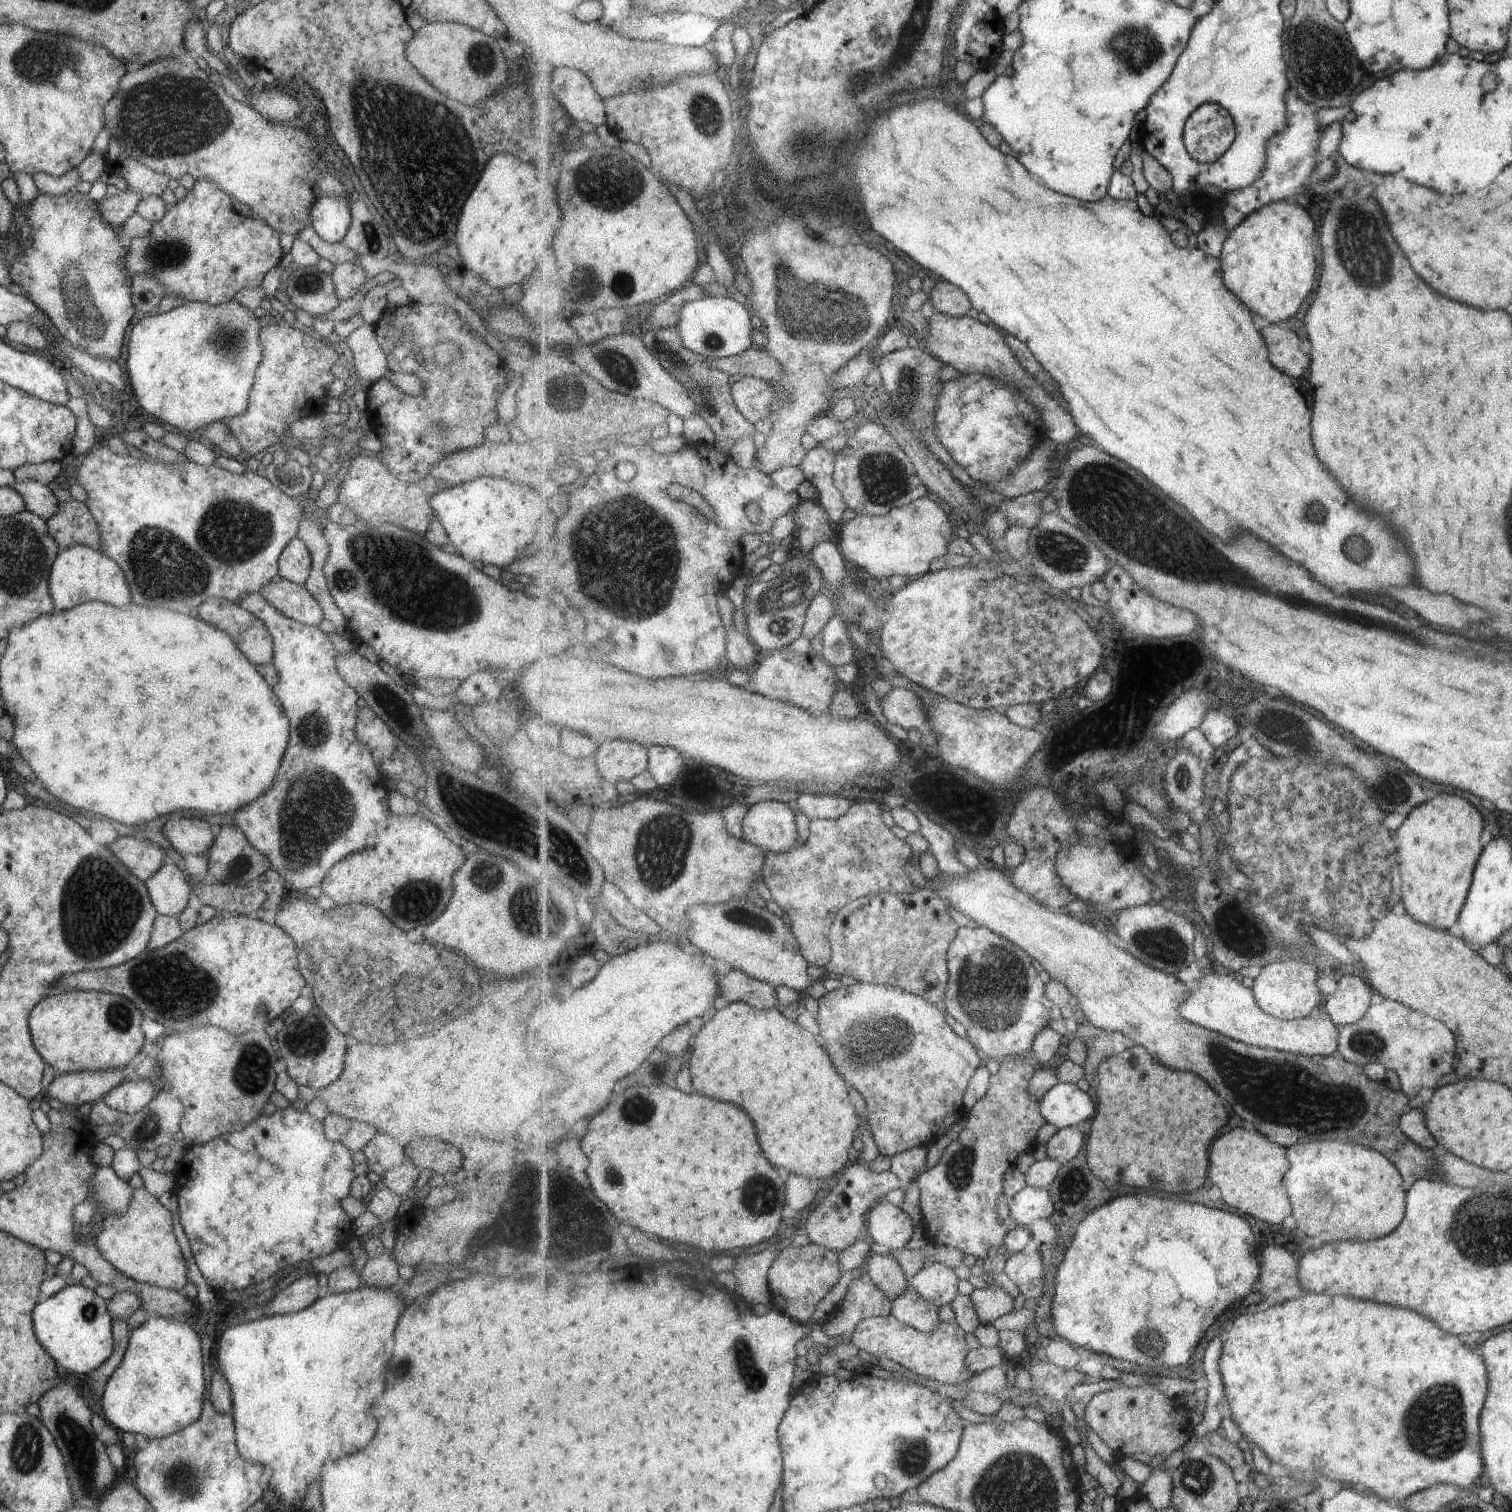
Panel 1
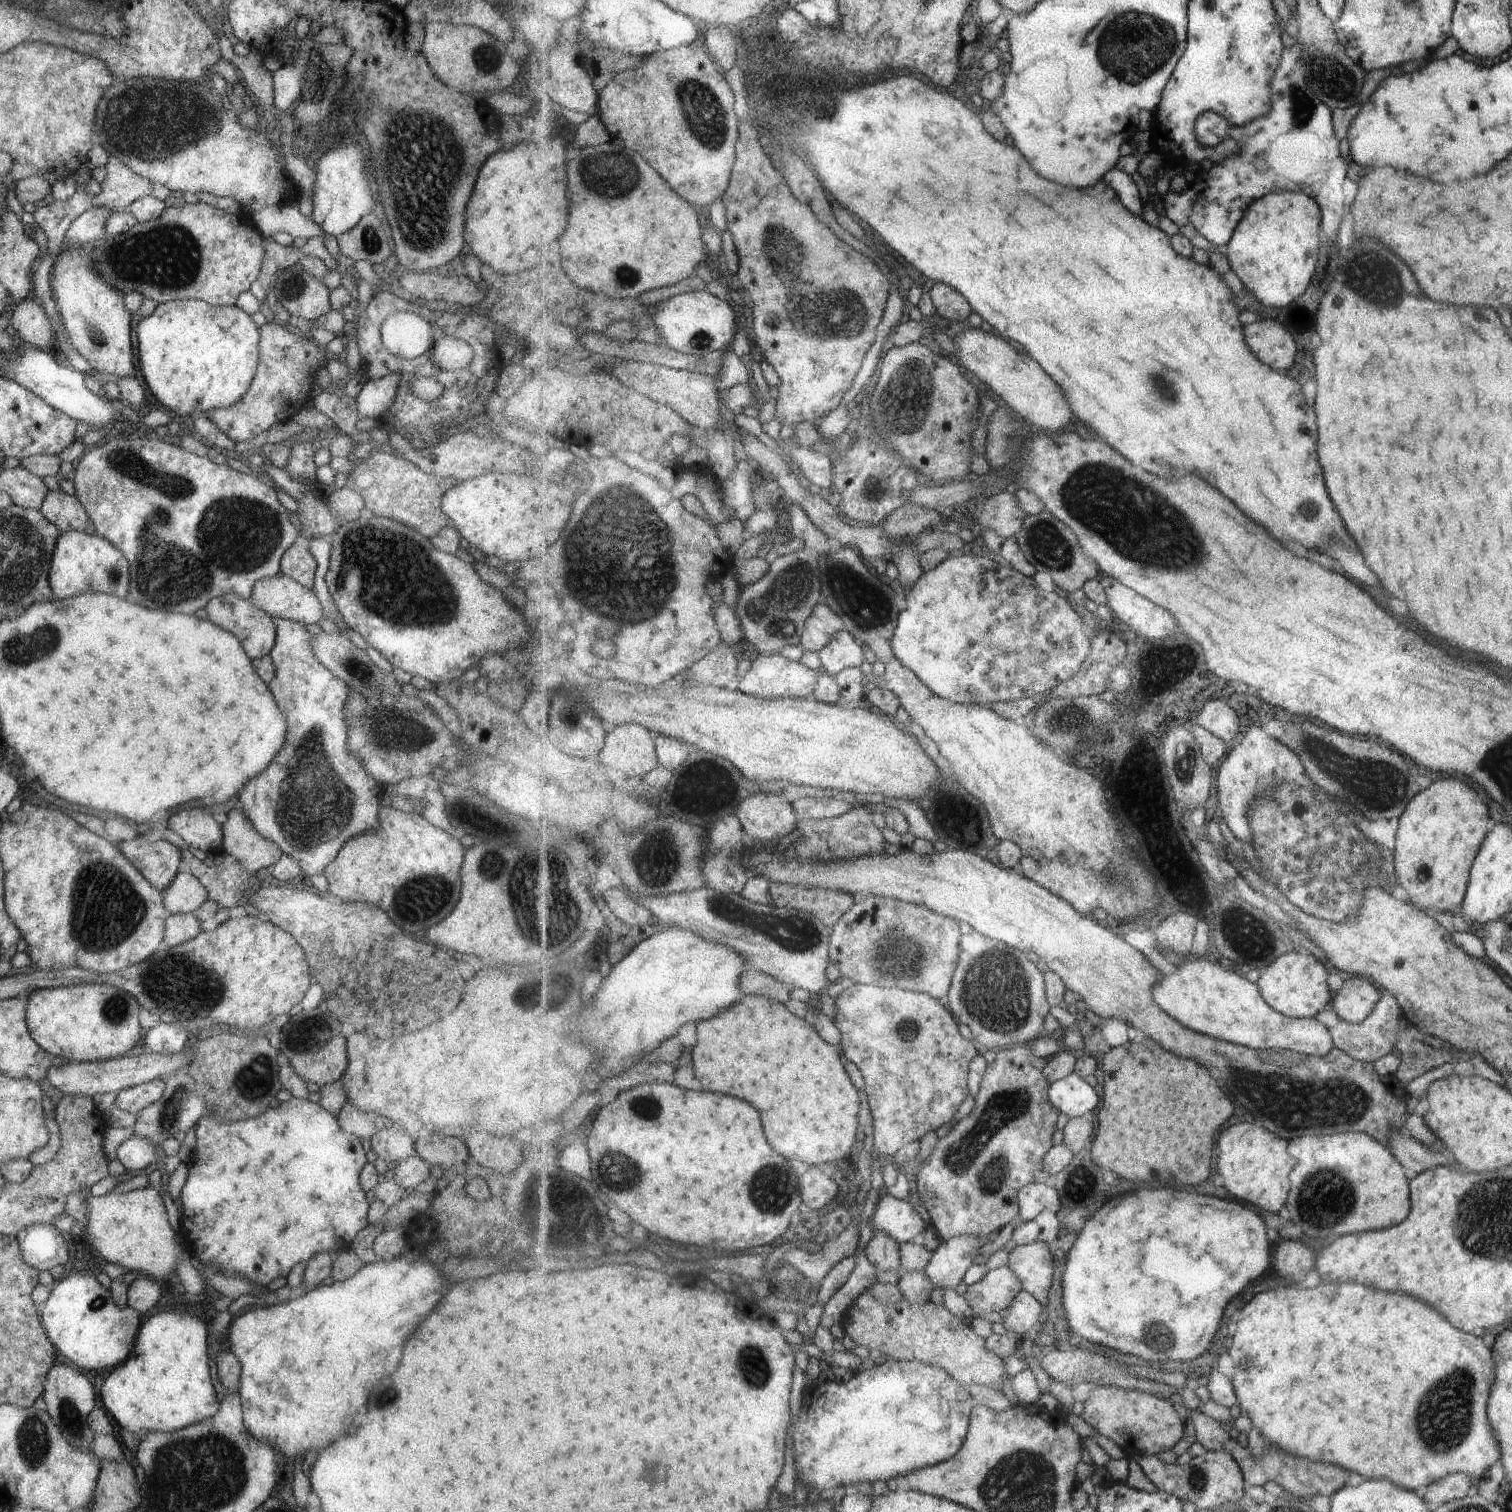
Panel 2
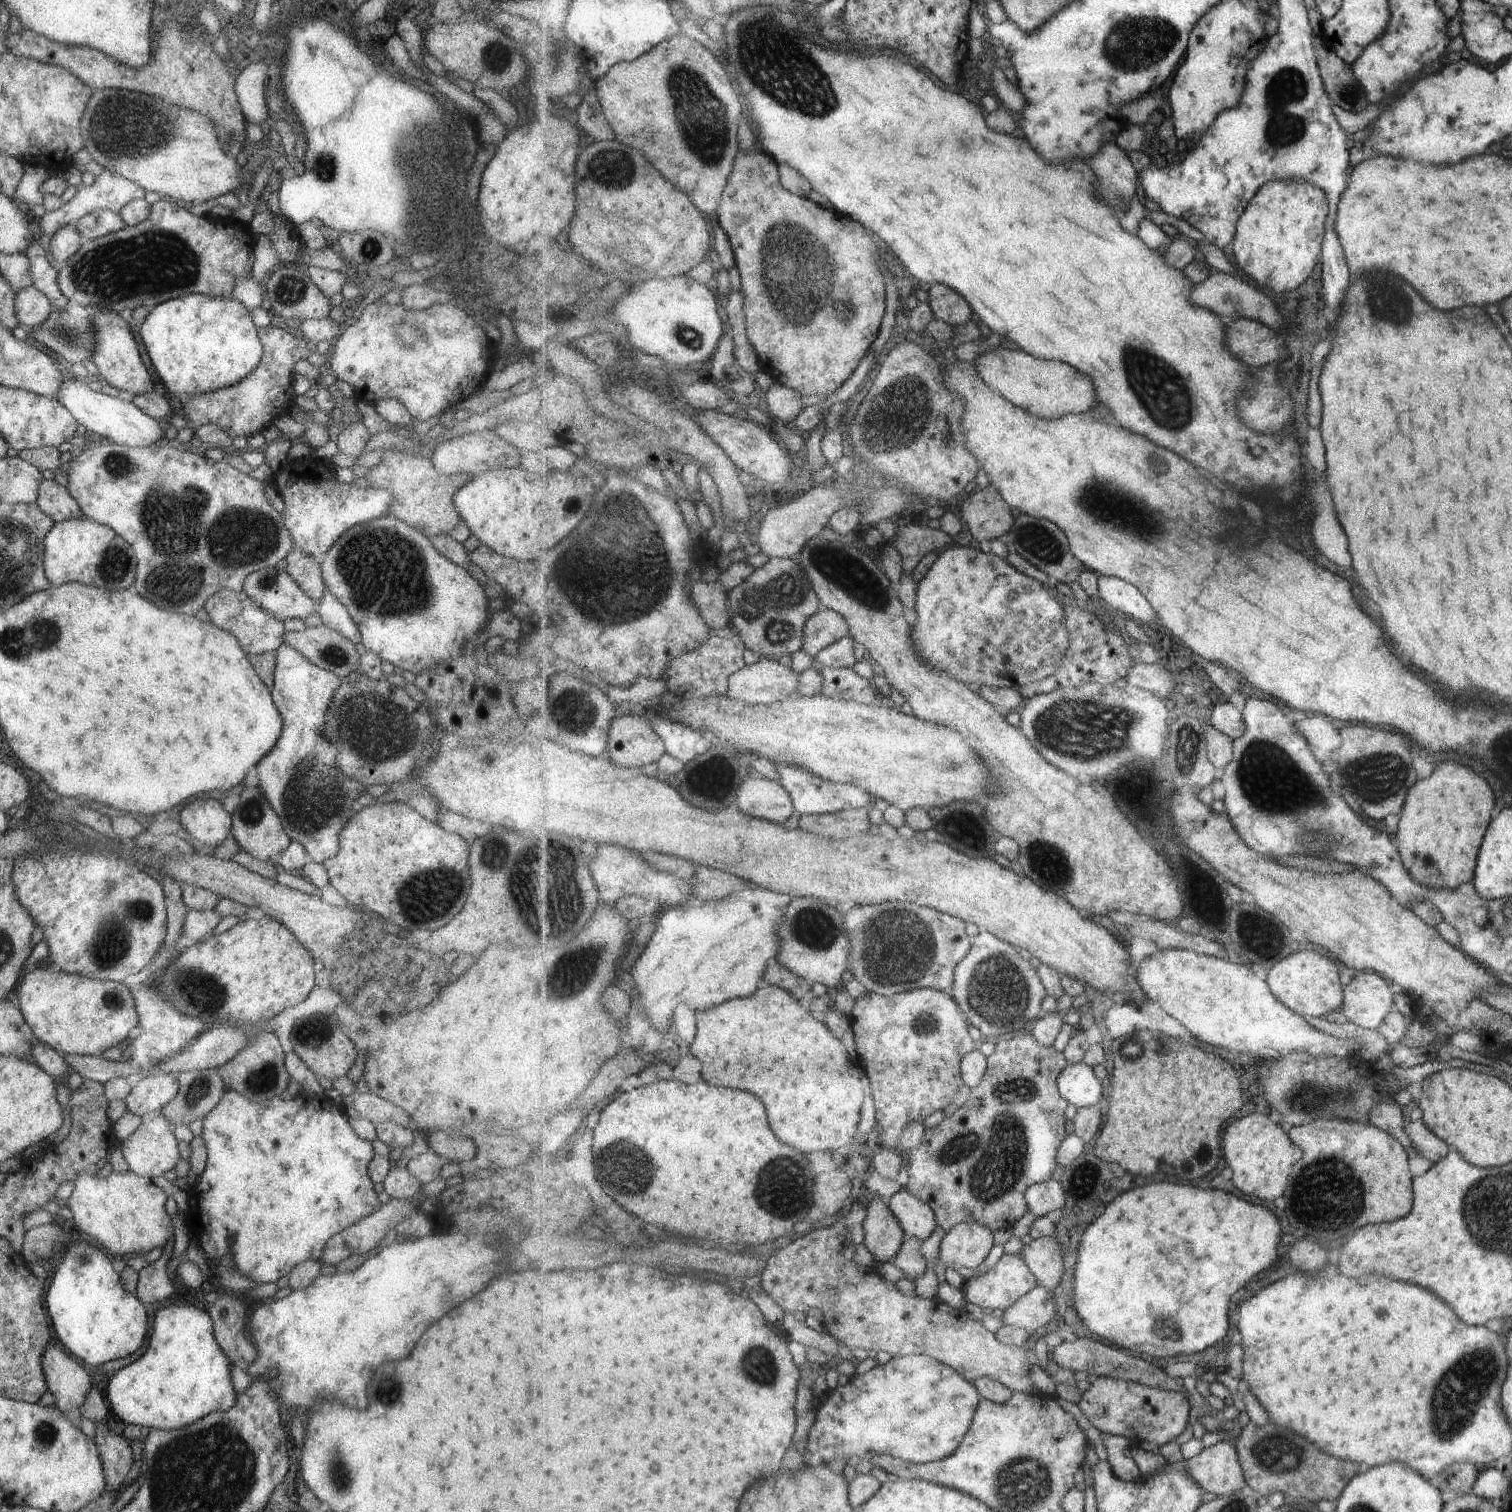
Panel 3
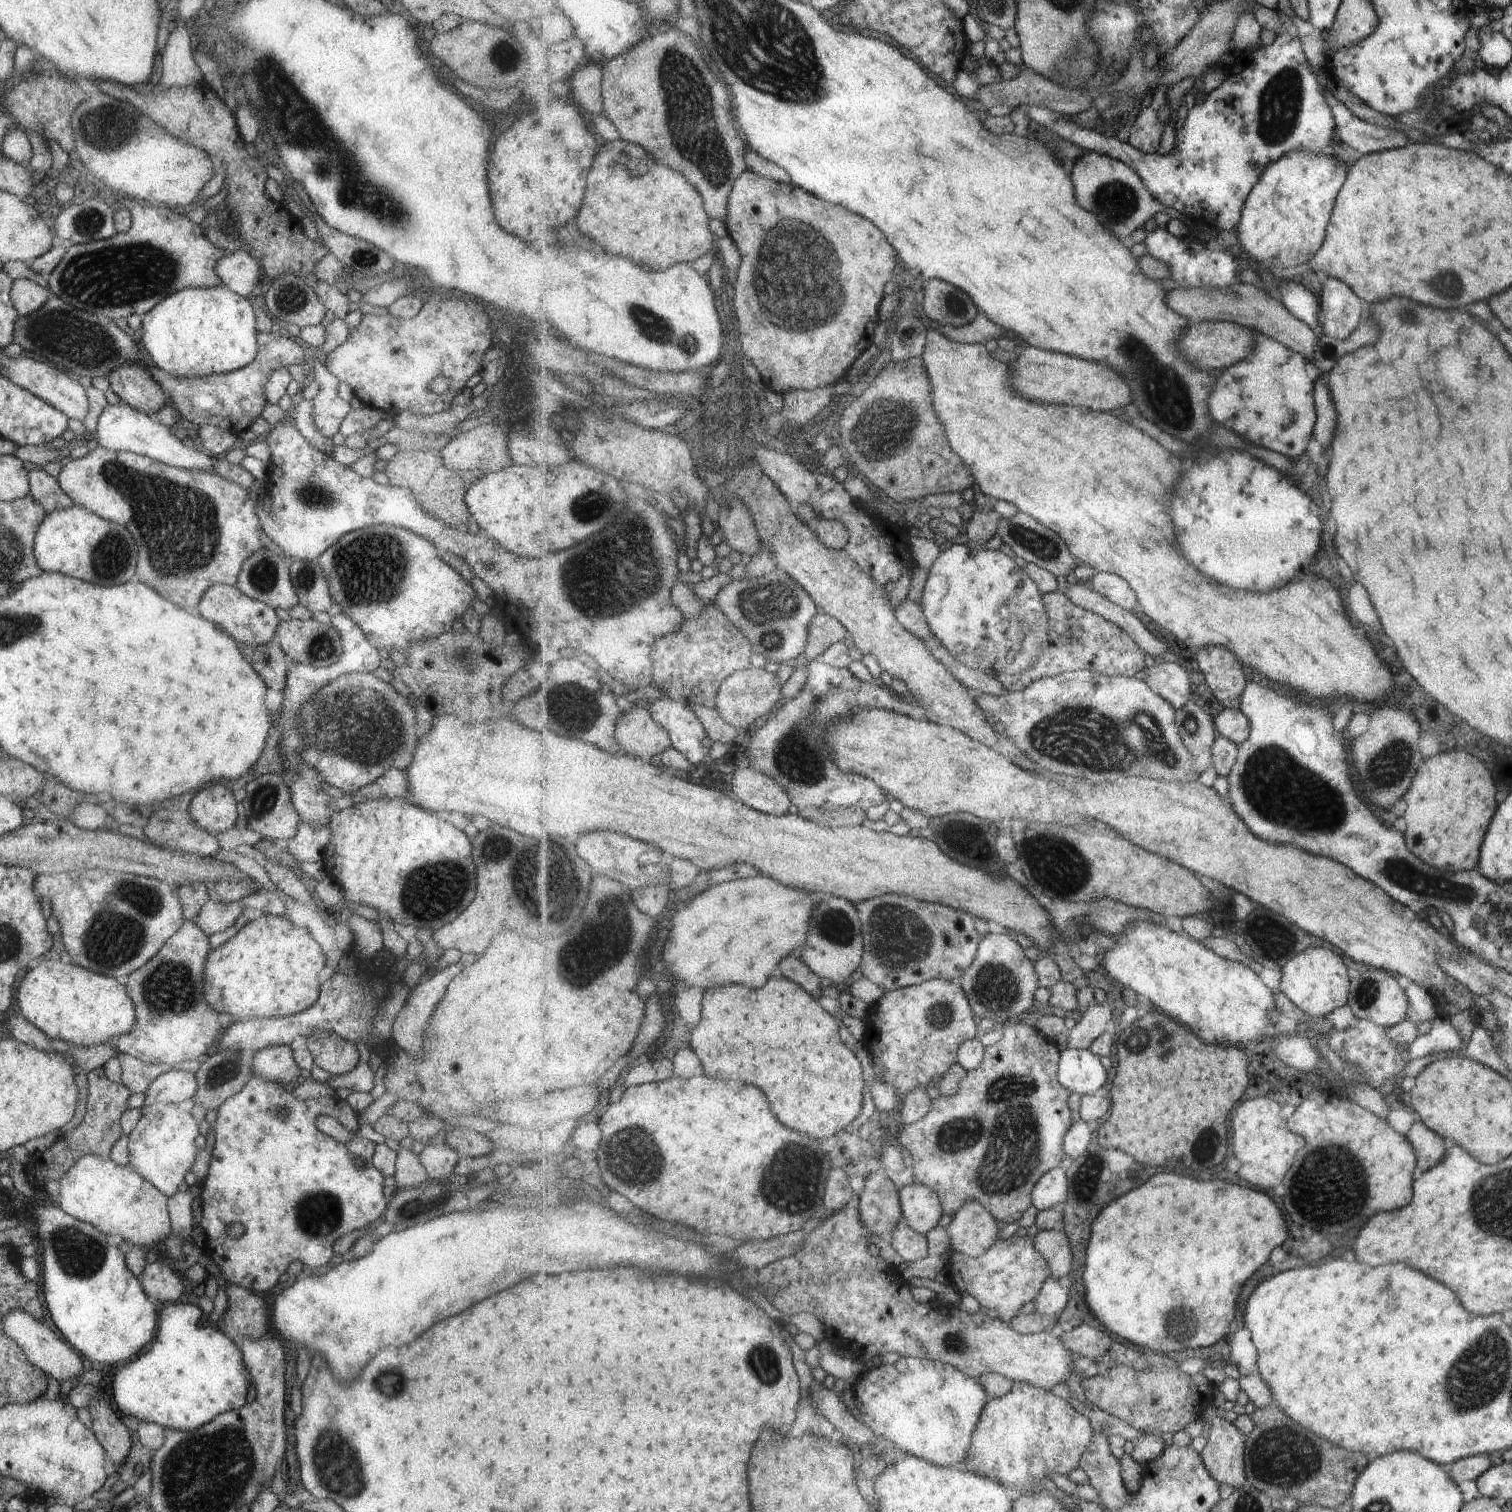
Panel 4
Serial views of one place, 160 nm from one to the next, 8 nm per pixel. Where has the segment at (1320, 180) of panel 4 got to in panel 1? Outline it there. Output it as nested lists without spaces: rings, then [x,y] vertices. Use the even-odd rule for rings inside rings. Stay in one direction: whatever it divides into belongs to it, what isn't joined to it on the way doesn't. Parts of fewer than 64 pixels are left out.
[[[1284,200],[1271,203],[1262,209],[1251,213],[1241,226],[1233,229],[1222,250],[1220,261],[1223,266],[1223,280],[1225,286],[1243,300],[1243,304],[1257,316],[1267,320],[1271,325],[1284,324],[1291,320],[1301,304],[1313,290],[1315,272],[1317,272],[1317,256],[1313,248],[1313,232],[1315,224],[1313,218],[1295,203],[1295,200]]]

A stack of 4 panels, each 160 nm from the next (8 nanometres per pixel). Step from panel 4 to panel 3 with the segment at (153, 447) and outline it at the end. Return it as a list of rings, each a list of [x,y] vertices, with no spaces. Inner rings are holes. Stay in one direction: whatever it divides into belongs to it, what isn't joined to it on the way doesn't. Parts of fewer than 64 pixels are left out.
[[[65,375],[65,386],[59,384],[57,390],[57,401],[65,406],[66,410],[78,424],[85,427],[87,432],[97,433],[99,436],[109,440],[109,443],[127,447],[155,446],[163,434],[157,420],[143,414],[133,402],[119,400],[94,392],[87,386],[87,380]]]

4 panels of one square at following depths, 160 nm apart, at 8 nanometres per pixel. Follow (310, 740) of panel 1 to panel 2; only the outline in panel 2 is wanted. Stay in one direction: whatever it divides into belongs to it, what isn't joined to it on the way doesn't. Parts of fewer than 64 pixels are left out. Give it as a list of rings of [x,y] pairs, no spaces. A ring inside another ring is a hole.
[[[273,618],[273,624],[276,634],[269,656],[275,673],[267,686],[285,718],[287,730],[273,760],[255,778],[245,782],[236,800],[263,838],[277,844],[286,856],[297,860],[303,883],[309,876],[324,873],[323,868],[333,861],[351,836],[378,830],[378,808],[383,786],[365,774],[359,760],[346,751],[343,702],[347,700],[351,688],[313,658],[309,646],[312,634],[305,630],[303,624],[283,618]]]

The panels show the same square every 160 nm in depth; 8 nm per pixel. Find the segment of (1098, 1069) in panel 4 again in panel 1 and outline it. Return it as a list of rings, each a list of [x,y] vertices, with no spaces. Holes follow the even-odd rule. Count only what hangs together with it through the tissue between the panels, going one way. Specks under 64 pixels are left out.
[[[1059,1083],[1042,1098],[1041,1114],[1057,1130],[1081,1127],[1097,1112],[1095,1102],[1079,1086]]]

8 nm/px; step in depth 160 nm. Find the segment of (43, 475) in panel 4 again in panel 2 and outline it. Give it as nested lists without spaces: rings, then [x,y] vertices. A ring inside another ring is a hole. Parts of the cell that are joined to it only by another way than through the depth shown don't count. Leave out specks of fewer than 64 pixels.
[[[48,490],[38,510],[50,524],[57,526],[61,532],[79,530],[85,534],[94,534],[93,524],[75,496],[69,496],[61,491]]]

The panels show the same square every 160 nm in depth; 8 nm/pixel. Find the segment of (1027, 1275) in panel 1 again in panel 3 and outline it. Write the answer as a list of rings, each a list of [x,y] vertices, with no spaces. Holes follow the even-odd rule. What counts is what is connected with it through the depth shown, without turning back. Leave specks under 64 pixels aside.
[[[1055,1236],[1032,1240],[1020,1252],[1021,1258],[1028,1263],[1029,1269],[1036,1275],[1039,1287],[1047,1288],[1049,1292],[1059,1287],[1063,1266],[1064,1251]]]

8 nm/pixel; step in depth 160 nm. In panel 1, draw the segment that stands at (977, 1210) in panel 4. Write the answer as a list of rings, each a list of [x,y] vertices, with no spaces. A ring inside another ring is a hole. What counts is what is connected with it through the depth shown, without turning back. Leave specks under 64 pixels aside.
[[[935,1263],[919,1271],[909,1279],[909,1283],[926,1301],[939,1307],[952,1304],[957,1298],[959,1280],[954,1269],[949,1269],[943,1263]]]

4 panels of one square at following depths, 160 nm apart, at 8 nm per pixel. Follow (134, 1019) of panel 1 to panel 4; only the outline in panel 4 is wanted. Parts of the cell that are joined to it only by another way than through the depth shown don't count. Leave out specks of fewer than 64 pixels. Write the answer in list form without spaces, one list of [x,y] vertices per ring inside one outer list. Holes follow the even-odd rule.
[[[41,958],[37,966],[27,969],[17,985],[15,1002],[27,1022],[41,1033],[79,1047],[110,1042],[131,1030],[135,1012],[124,986],[117,980],[73,965],[67,958]]]

